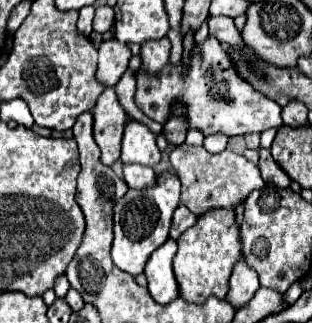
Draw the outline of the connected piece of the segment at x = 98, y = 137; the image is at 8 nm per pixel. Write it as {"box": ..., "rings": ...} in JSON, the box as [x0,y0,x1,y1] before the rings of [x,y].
{"box":[93,86,129,166],"rings":[[[113,86],[105,88],[93,108],[93,136],[101,150],[101,162],[111,166],[119,160],[121,154],[121,138],[125,124],[129,122],[129,114],[119,104],[119,96]]]}

